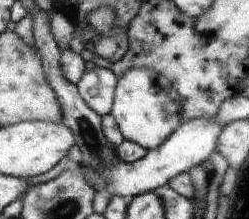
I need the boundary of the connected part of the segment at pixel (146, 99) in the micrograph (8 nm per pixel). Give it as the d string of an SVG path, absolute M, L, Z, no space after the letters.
M135 67L118 78L110 115L124 140L133 141L148 151L161 146L183 123L182 102L177 91L157 71Z

